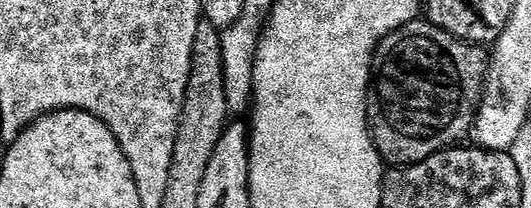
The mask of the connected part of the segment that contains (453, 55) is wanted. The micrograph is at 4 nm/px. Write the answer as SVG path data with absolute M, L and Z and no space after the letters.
M421 17L391 32L377 47L375 82L369 93L369 132L382 160L390 168L410 167L447 147L458 146L464 140L461 138L470 134L477 118L489 61L484 46L468 43Z

